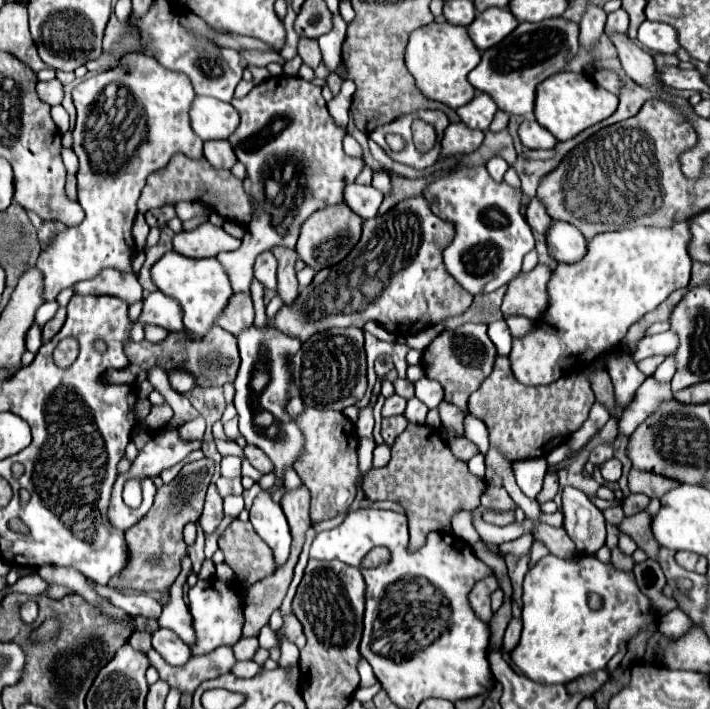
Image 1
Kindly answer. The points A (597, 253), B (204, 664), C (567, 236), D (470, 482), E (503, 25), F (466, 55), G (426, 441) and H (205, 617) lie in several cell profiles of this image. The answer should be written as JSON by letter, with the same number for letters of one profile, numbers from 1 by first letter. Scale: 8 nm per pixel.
{"A":1,"B":2,"C":3,"D":4,"E":5,"F":6,"G":4,"H":7}

